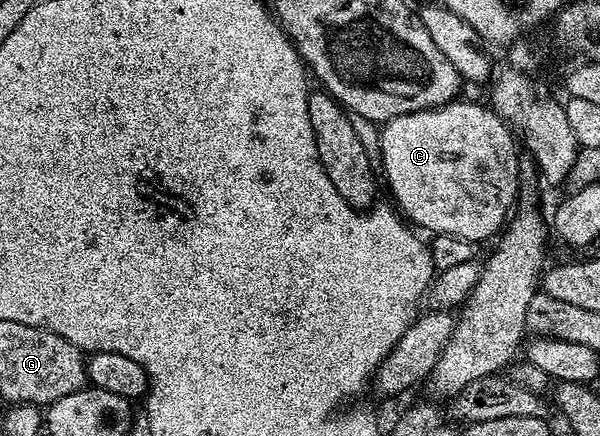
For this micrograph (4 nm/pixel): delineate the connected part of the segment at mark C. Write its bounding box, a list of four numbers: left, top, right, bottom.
[379,100,522,244]

